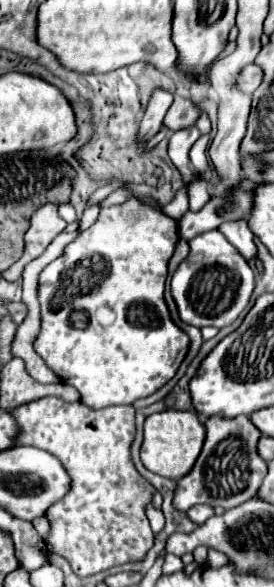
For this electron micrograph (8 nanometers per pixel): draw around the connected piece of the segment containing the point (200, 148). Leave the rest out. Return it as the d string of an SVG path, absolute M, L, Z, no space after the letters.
M200 135L200 139L190 149L190 161L196 173L204 173L208 169L208 157L206 157L208 143L210 143L210 135Z

